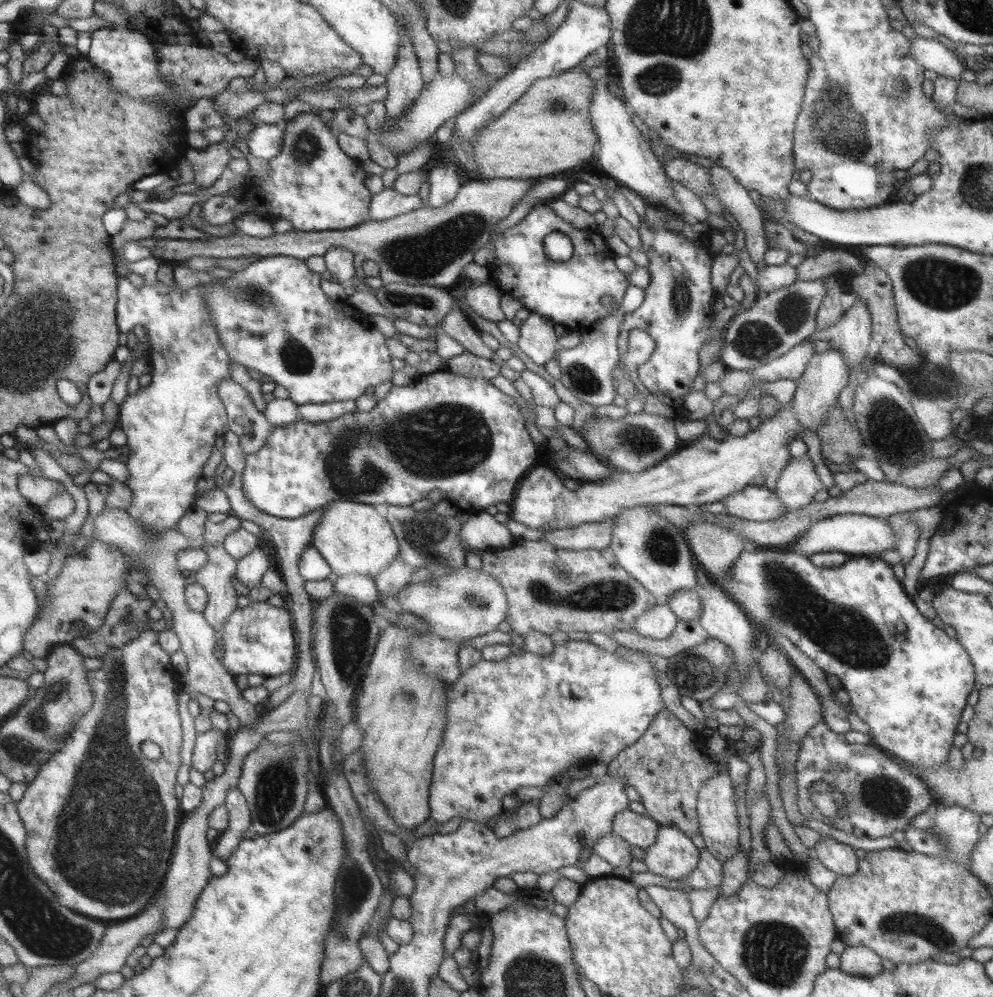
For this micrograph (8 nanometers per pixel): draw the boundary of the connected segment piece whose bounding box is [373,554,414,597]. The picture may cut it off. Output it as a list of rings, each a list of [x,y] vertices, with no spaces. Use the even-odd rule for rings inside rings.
[[[397,554],[393,561],[373,578],[373,582],[379,596],[391,597],[413,581],[413,576],[414,569],[405,564],[403,558]]]

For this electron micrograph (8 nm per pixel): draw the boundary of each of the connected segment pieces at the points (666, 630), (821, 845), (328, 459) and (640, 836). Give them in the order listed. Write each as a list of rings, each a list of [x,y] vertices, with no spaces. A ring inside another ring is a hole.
[[[655,605],[635,619],[633,628],[641,636],[663,640],[671,635],[677,621],[678,618],[671,612],[669,606]]]
[[[824,836],[817,841],[814,849],[819,862],[836,876],[849,876],[857,872],[858,859],[853,847]]]
[[[436,368],[431,374],[417,376],[415,381],[406,386],[391,385],[389,392],[377,401],[369,411],[353,411],[329,421],[310,423],[297,418],[297,421],[276,426],[265,437],[265,443],[253,454],[245,455],[245,467],[242,472],[242,490],[247,499],[258,510],[270,516],[281,519],[293,519],[304,516],[319,508],[327,507],[334,501],[351,501],[362,504],[371,504],[383,509],[389,505],[409,506],[415,501],[425,499],[431,490],[440,490],[445,494],[444,499],[449,501],[456,510],[469,516],[472,513],[484,511],[487,506],[499,503],[510,504],[520,480],[534,467],[537,452],[540,449],[533,443],[525,429],[525,418],[521,415],[514,398],[499,391],[488,378],[459,377],[445,368]]]
[[[627,808],[615,814],[611,821],[611,830],[631,847],[637,846],[645,850],[655,841],[658,825],[647,814],[637,814]]]

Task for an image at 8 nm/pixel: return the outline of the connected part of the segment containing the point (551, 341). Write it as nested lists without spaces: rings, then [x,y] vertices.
[[[529,312],[519,325],[516,346],[537,366],[543,366],[558,348],[553,325],[551,320],[535,312]]]

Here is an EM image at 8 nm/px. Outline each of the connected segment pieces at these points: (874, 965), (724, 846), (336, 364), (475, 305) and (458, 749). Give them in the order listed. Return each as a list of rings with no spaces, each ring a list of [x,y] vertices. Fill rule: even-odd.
[[[846,946],[839,956],[840,972],[870,978],[882,972],[882,959],[865,946]]]
[[[719,771],[715,777],[707,779],[697,793],[696,815],[699,824],[698,833],[704,840],[704,848],[715,859],[719,860],[721,864],[733,858],[733,855],[739,849],[739,844],[737,843],[739,828],[733,795],[734,790],[727,771]]]
[[[271,256],[261,257],[255,262],[251,262],[248,266],[235,270],[231,275],[227,275],[222,279],[217,279],[216,282],[209,282],[209,279],[203,278],[203,289],[201,289],[201,298],[207,304],[211,322],[215,326],[215,332],[219,336],[221,346],[225,348],[227,356],[235,362],[241,364],[246,369],[257,370],[262,376],[269,376],[269,380],[274,382],[277,386],[283,386],[288,392],[289,400],[292,400],[297,405],[301,404],[323,404],[339,400],[355,400],[357,396],[363,394],[369,386],[373,388],[377,385],[383,384],[385,381],[391,380],[393,368],[391,368],[391,354],[385,346],[387,337],[380,331],[376,330],[370,317],[354,310],[349,305],[344,305],[342,302],[333,301],[325,296],[325,293],[320,287],[320,278],[317,273],[311,272],[303,261],[289,257],[289,256]]]
[[[474,283],[473,286],[469,284],[463,295],[465,303],[481,318],[494,323],[505,319],[500,309],[500,298],[503,294],[495,284]]]
[[[567,639],[565,643],[555,645],[549,656],[539,656],[531,652],[523,651],[521,655],[512,654],[503,660],[489,661],[483,660],[479,663],[469,665],[453,683],[448,683],[445,687],[445,726],[442,730],[442,739],[439,741],[439,747],[433,755],[433,771],[431,771],[431,784],[429,785],[428,807],[429,817],[435,820],[437,824],[447,822],[451,818],[462,818],[463,821],[473,820],[473,822],[485,822],[489,818],[495,818],[497,812],[503,809],[501,806],[501,798],[507,794],[513,794],[521,785],[523,786],[543,786],[547,785],[553,776],[565,772],[567,768],[571,768],[577,760],[586,760],[588,763],[603,762],[606,765],[613,760],[613,756],[617,756],[625,746],[633,744],[637,741],[649,726],[649,722],[653,720],[659,710],[664,709],[659,692],[659,683],[657,683],[657,671],[653,669],[649,657],[641,652],[629,649],[627,653],[617,654],[611,653],[597,647],[597,645],[587,641],[575,641]],[[566,682],[569,688],[579,685],[579,694],[583,697],[575,697],[573,692],[571,696],[563,696],[559,690],[559,684]]]

